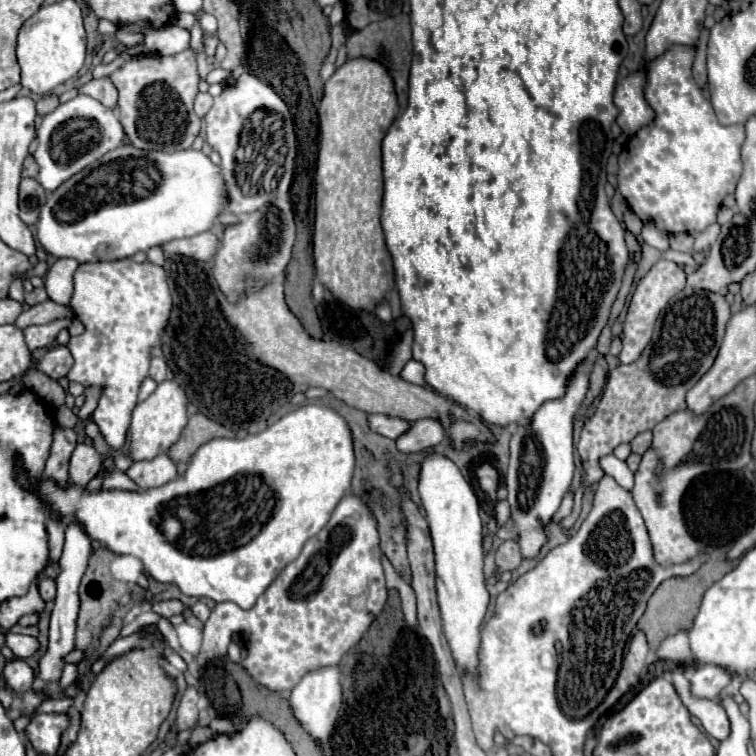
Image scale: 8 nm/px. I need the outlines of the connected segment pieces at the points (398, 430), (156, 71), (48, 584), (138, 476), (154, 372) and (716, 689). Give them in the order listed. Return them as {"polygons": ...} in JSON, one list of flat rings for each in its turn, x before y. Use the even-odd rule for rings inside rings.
{"polygons":[[[370,415,370,429,374,429,376,433,390,437,390,439,398,439,402,433,406,433,410,429,410,421,404,421,400,417,388,417,388,415]],[[192,49,170,57,132,57,110,77,118,89,120,121,134,147,162,151,178,151,192,147,192,141,200,131,200,117,192,109,200,81,196,71,196,55,192,53]],[[42,579,40,585,38,585,38,591,40,591,40,597,44,601,54,601,54,595,56,595,56,583,54,583,54,579]],[[162,453,150,461,134,462,126,474,142,491,146,491,152,487,162,487,176,479,176,465,166,453]],[[154,357,152,359,152,365,150,365,150,377,156,381,156,383,162,383,166,379,166,361,164,359,158,359]],[[698,665,696,673,690,677,692,693,696,697,718,697,720,691,732,681,734,673,720,665]]]}

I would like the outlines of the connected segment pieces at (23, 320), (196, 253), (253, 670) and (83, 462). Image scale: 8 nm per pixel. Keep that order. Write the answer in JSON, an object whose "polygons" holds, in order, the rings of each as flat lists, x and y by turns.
{"polygons":[[[46,301,46,303,38,303,34,307,30,307,28,311,22,311,20,317,16,319,16,325,20,329,26,329,30,325,44,325,62,317,74,317,74,313,70,313,68,307,56,305,54,301]],[[206,231,206,233,194,235,194,237,174,239,166,245,162,245,162,249,168,253,192,257,198,261,210,261,210,259,214,259,214,255,218,251,218,237,212,231]],[[342,497,326,527,306,541,300,557,286,565,252,609,244,611,236,603,216,603,204,623,198,665,202,667,210,657,226,657,234,633,244,637,248,649,242,667,260,685,276,693,294,689,310,669,340,663,342,655,362,639,386,603,380,557,374,513,362,497]],[[80,443,70,459,70,483,76,487,86,487,88,481,100,471,102,455,86,443]]]}

